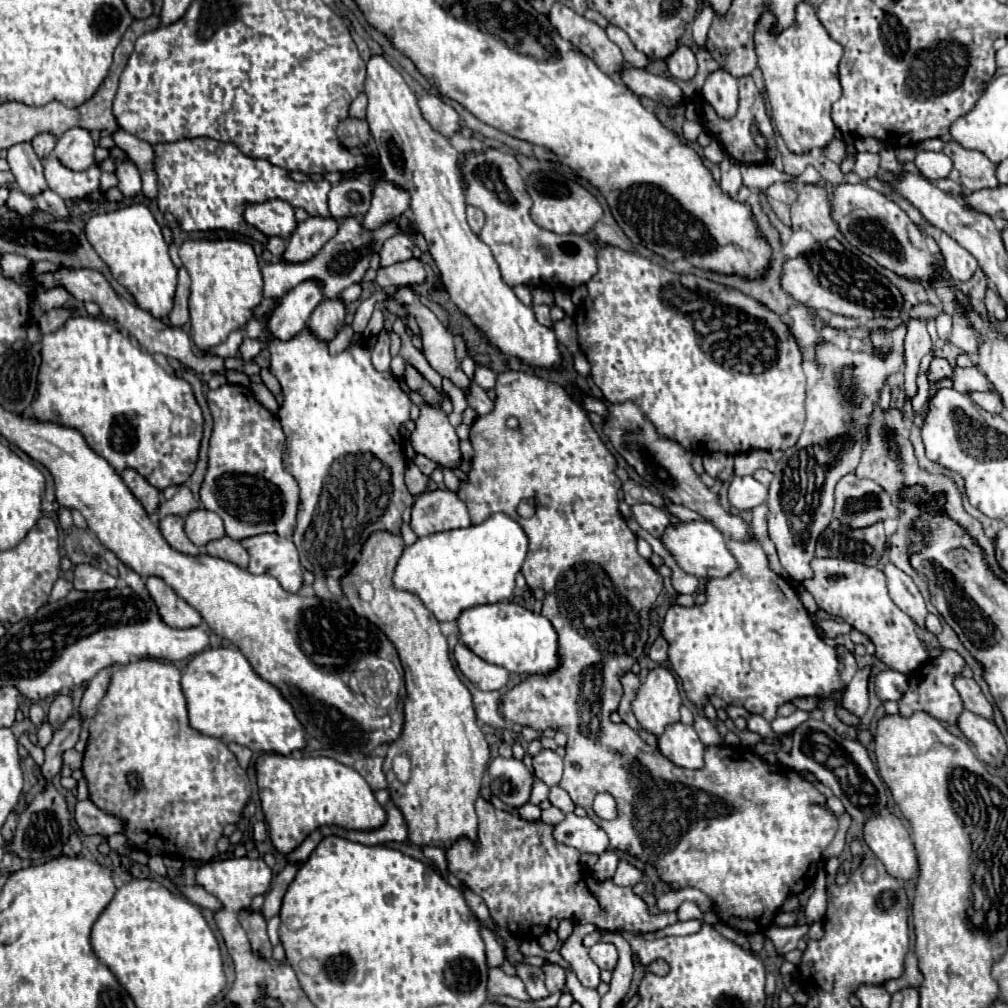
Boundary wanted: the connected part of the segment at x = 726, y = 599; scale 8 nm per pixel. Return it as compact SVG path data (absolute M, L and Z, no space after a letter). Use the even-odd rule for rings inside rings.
M756 539L748 541L728 541L728 549L732 549L732 555L738 557L738 569L736 573L724 577L724 579L710 579L706 585L706 603L696 607L670 607L664 625L662 635L668 641L668 657L670 665L676 671L676 675L682 679L682 689L688 697L688 701L696 707L704 707L704 697L720 697L726 703L738 703L746 707L754 715L762 715L766 721L772 721L776 717L776 709L782 703L788 703L796 697L832 697L834 693L840 693L846 689L850 679L854 677L858 665L854 655L838 645L830 647L822 641L816 627L810 621L808 611L804 609L798 591L790 581L776 575L768 567L768 559L764 549ZM838 653L842 655L844 667L840 669Z

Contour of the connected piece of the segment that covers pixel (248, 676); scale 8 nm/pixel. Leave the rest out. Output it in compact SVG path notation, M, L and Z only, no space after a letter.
M218 647L194 655L182 673L182 691L188 705L190 727L202 735L226 743L234 741L254 753L272 751L290 755L306 745L304 729L300 721L296 721L288 701L284 701L276 687L254 673L248 659L238 649Z

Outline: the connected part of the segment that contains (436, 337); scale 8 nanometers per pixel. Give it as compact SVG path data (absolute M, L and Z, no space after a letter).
M400 287L392 297L404 305L404 309L416 319L418 327L422 329L424 357L428 359L428 363L442 377L448 377L456 387L460 387L464 395L468 395L472 381L458 365L454 339L448 333L448 329L438 321L438 317L426 305L420 303L420 297L412 287Z

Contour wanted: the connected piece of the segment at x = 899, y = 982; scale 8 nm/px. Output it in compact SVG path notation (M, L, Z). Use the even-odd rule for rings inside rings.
M908 953L906 955L906 961L904 961L904 973L900 979L894 979L894 981L888 981L884 985L884 989L888 993L896 993L900 989L906 989L906 987L918 987L922 983L922 973L918 971L918 961L916 961L916 955L914 953Z

